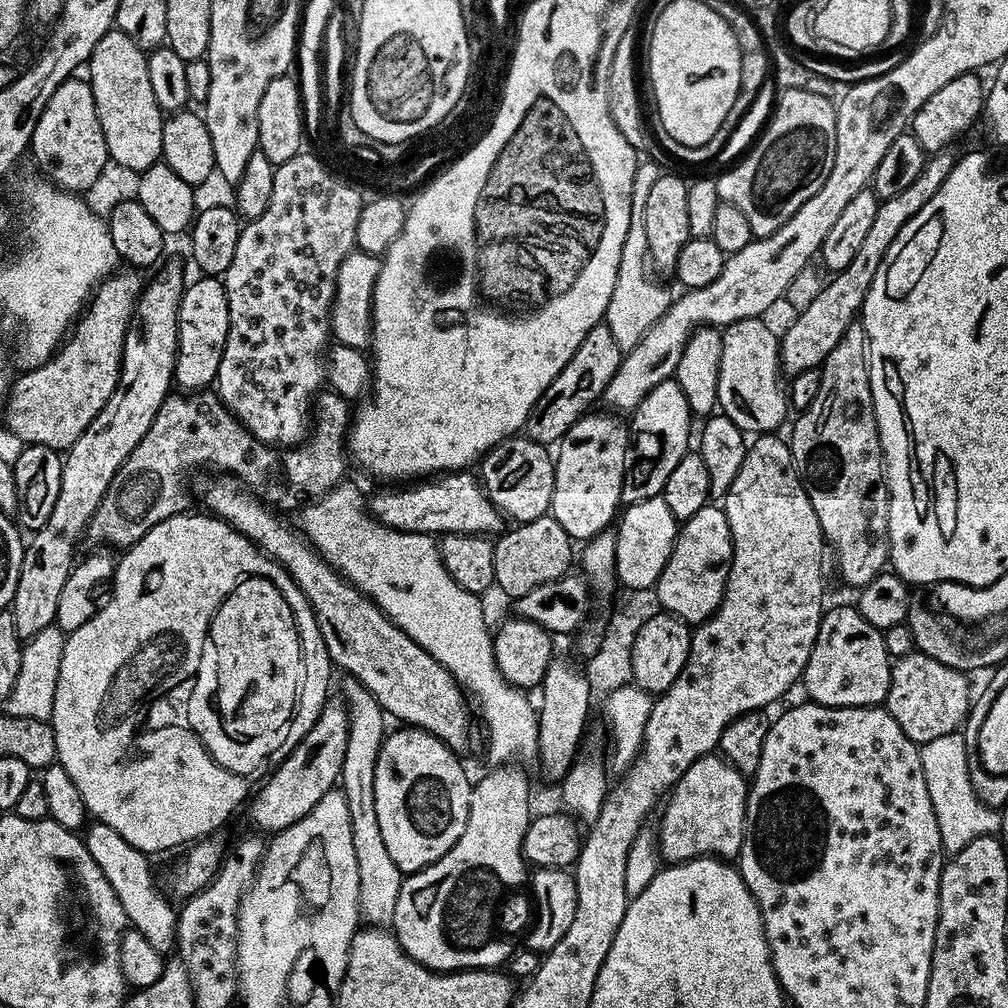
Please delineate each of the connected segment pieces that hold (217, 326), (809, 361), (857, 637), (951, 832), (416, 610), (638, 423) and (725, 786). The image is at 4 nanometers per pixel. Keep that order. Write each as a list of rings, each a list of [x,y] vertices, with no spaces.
[[[201,275],[199,279],[185,287],[180,306],[174,380],[184,390],[204,390],[215,381],[228,333],[228,299],[223,279],[206,275]]]
[[[948,150],[933,153],[925,159],[922,174],[918,174],[918,178],[914,178],[914,182],[910,182],[910,186],[902,190],[902,194],[894,194],[894,198],[881,200],[878,214],[874,214],[874,223],[870,225],[870,231],[862,241],[858,254],[854,254],[854,262],[835,273],[831,277],[832,281],[797,314],[796,321],[782,332],[780,367],[789,377],[797,376],[807,368],[819,368],[830,354],[830,350],[838,346],[848,325],[861,315],[868,288],[874,282],[874,274],[878,274],[878,266],[882,266],[886,250],[890,250],[890,242],[894,242],[902,226],[906,226],[906,222],[914,218],[914,214],[918,214],[918,210],[922,210],[922,206],[926,206],[926,202],[930,202],[934,194],[938,194],[942,182],[946,182],[946,178],[953,175],[956,158],[952,154]]]
[[[851,603],[840,604],[837,608],[829,607],[820,620],[818,638],[814,642],[814,650],[810,650],[810,658],[804,667],[802,688],[808,691],[807,699],[817,704],[825,704],[831,708],[867,708],[880,706],[887,701],[890,690],[890,674],[893,661],[890,659],[884,641],[884,632],[870,626],[866,618]]]
[[[955,731],[942,735],[921,745],[919,749],[926,788],[930,793],[930,802],[938,821],[938,834],[941,835],[945,853],[958,853],[978,836],[997,835],[1001,828],[1001,816],[997,809],[992,809],[977,798],[973,783],[970,782],[963,733]]]
[[[341,482],[337,484],[334,489],[334,494],[321,496],[320,499],[313,500],[299,509],[298,515],[300,515],[300,524],[298,523],[298,528],[304,539],[307,540],[308,543],[319,552],[320,557],[322,557],[330,567],[335,568],[336,571],[348,581],[348,583],[353,584],[353,586],[355,586],[355,588],[357,588],[364,596],[371,598],[372,601],[374,601],[374,603],[377,604],[377,606],[379,606],[379,608],[384,611],[390,619],[392,619],[393,624],[398,625],[398,627],[400,627],[400,629],[402,629],[403,632],[414,642],[418,642],[418,646],[425,648],[425,650],[428,651],[428,653],[433,656],[433,658],[435,658],[435,660],[454,677],[454,679],[456,679],[457,684],[464,689],[465,693],[470,694],[473,701],[476,699],[477,702],[480,703],[480,716],[484,719],[485,730],[488,731],[488,756],[493,760],[491,762],[493,765],[503,766],[515,760],[528,760],[531,756],[533,759],[533,757],[537,755],[539,749],[538,736],[540,726],[538,723],[538,712],[534,707],[533,701],[531,704],[531,702],[524,697],[527,695],[525,695],[521,689],[514,687],[513,684],[511,684],[509,680],[506,680],[503,674],[498,670],[496,659],[494,658],[494,650],[492,649],[493,633],[490,631],[490,628],[488,632],[488,624],[484,621],[484,608],[480,605],[481,597],[477,595],[477,593],[462,590],[462,586],[458,586],[458,582],[454,582],[454,578],[450,578],[450,574],[444,565],[444,559],[440,556],[440,549],[437,541],[433,539],[429,533],[399,532],[396,528],[387,528],[385,524],[381,524],[366,507],[366,496],[364,500],[363,494],[360,493],[354,485],[348,483],[349,482]]]
[[[675,379],[658,382],[642,398],[642,402],[637,406],[630,416],[630,443],[628,445],[628,457],[624,463],[624,477],[622,478],[622,494],[620,495],[621,505],[627,506],[646,502],[646,498],[654,498],[663,493],[666,486],[666,478],[670,478],[670,470],[682,462],[682,458],[688,455],[690,445],[688,439],[693,439],[692,419],[694,413],[692,407],[686,402],[686,394],[682,394],[682,386],[678,386]]]
[[[708,753],[692,763],[667,797],[660,834],[656,836],[661,859],[667,863],[710,855],[723,860],[737,859],[744,841],[748,790],[747,779],[718,754]]]

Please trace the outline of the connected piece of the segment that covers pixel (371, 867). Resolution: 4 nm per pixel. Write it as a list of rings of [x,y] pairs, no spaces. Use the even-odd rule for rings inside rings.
[[[345,679],[342,699],[348,705],[348,741],[346,742],[346,758],[342,762],[342,770],[338,781],[344,793],[346,804],[350,810],[350,834],[354,834],[354,859],[358,862],[358,898],[360,899],[361,917],[372,926],[391,925],[394,918],[394,905],[398,903],[398,890],[402,873],[400,868],[390,858],[386,850],[386,842],[382,839],[382,830],[378,826],[378,810],[374,810],[374,766],[376,756],[380,752],[380,741],[385,735],[385,713],[378,701],[364,689],[356,680]]]

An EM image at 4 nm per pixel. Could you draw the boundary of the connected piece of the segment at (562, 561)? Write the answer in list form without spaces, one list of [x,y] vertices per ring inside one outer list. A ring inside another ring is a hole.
[[[551,514],[534,518],[534,522],[509,527],[492,546],[495,587],[501,588],[508,598],[515,598],[522,594],[530,594],[534,586],[542,586],[544,582],[554,582],[560,576],[569,575],[571,568],[568,567],[571,564],[573,567],[574,564],[572,547],[572,537],[566,534],[566,530],[562,530],[562,526],[558,526]]]

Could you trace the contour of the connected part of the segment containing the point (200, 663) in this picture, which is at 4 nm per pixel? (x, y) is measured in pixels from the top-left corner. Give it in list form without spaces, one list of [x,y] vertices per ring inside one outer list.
[[[181,514],[178,516],[172,516],[166,522],[158,522],[158,526],[154,526],[141,538],[140,541],[132,545],[131,548],[127,549],[127,551],[121,555],[124,557],[122,557],[121,560],[118,560],[118,563],[114,568],[114,575],[110,581],[110,587],[112,587],[112,597],[110,597],[105,604],[102,604],[102,607],[95,612],[94,615],[92,615],[92,617],[85,622],[85,624],[78,626],[78,630],[67,633],[64,642],[64,653],[62,654],[62,666],[60,667],[60,673],[58,674],[58,686],[56,687],[56,693],[54,694],[54,710],[52,711],[52,718],[50,721],[52,729],[56,732],[56,759],[59,764],[64,767],[66,774],[70,774],[70,778],[74,778],[74,786],[78,786],[78,794],[82,794],[84,805],[86,805],[88,808],[89,813],[91,813],[91,815],[95,817],[97,821],[100,821],[106,826],[110,826],[116,830],[118,834],[120,834],[122,838],[124,838],[126,842],[130,844],[130,846],[136,847],[140,852],[147,854],[153,854],[153,852],[164,852],[167,850],[167,848],[178,847],[179,844],[188,846],[195,841],[202,840],[211,837],[213,834],[219,833],[216,831],[218,831],[219,828],[222,827],[223,824],[235,814],[236,807],[238,807],[239,804],[247,798],[248,791],[250,791],[250,796],[253,789],[255,789],[257,785],[261,783],[262,776],[259,776],[256,771],[263,766],[264,759],[266,759],[267,756],[274,755],[275,752],[283,746],[283,744],[283,751],[285,753],[292,752],[296,743],[308,733],[310,726],[314,726],[314,722],[318,718],[318,714],[320,711],[322,711],[322,709],[324,709],[324,704],[327,702],[327,700],[330,699],[330,692],[328,692],[328,689],[330,689],[330,685],[334,680],[334,678],[316,678],[316,692],[304,692],[300,708],[292,708],[292,706],[290,706],[288,716],[282,720],[282,724],[278,724],[278,726],[276,726],[276,728],[272,728],[272,730],[266,730],[266,732],[246,732],[246,730],[238,728],[238,722],[234,722],[234,720],[230,722],[230,720],[228,720],[226,710],[224,710],[226,706],[222,704],[222,702],[224,702],[224,668],[222,668],[222,658],[228,658],[228,654],[224,652],[224,648],[226,648],[226,642],[234,642],[234,638],[228,638],[228,634],[226,634],[226,614],[230,614],[230,612],[228,612],[228,608],[226,608],[226,604],[228,604],[228,602],[232,604],[232,602],[236,600],[236,590],[242,590],[242,586],[248,586],[248,584],[250,584],[250,588],[254,588],[254,586],[252,586],[252,582],[256,582],[256,588],[258,588],[258,580],[262,580],[262,578],[272,578],[272,580],[276,580],[276,582],[278,582],[278,584],[280,584],[280,586],[286,590],[286,594],[296,594],[296,600],[301,600],[304,595],[302,594],[302,590],[299,588],[299,586],[292,581],[291,574],[287,572],[286,569],[281,566],[281,564],[276,563],[272,557],[266,555],[264,552],[261,552],[260,549],[257,548],[251,540],[247,540],[239,530],[230,527],[224,520],[211,514],[203,514],[204,516],[192,515],[193,514]]]

